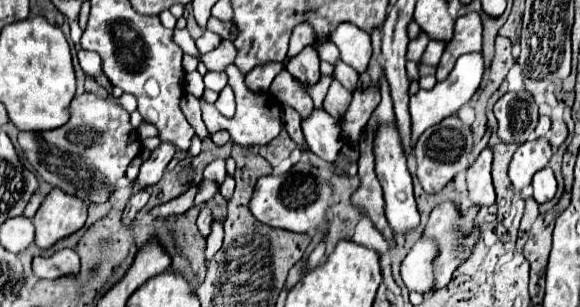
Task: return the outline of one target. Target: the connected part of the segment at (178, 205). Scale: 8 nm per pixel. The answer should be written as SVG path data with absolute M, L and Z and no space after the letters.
M195 186L195 188L189 188L183 196L175 198L175 200L171 200L171 202L167 202L167 204L155 206L155 208L151 210L151 216L153 216L153 218L169 218L169 216L185 214L185 212L193 206L197 192L199 192L199 188L197 188L197 186Z

